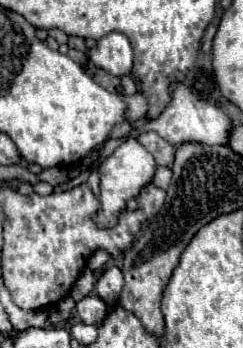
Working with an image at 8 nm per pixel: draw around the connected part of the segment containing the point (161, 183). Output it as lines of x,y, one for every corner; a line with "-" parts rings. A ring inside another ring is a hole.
158,167
156,175
152,179
152,185
156,185
156,187
160,187
160,189
166,191
168,185
170,185
170,181
172,181
172,171
168,167

